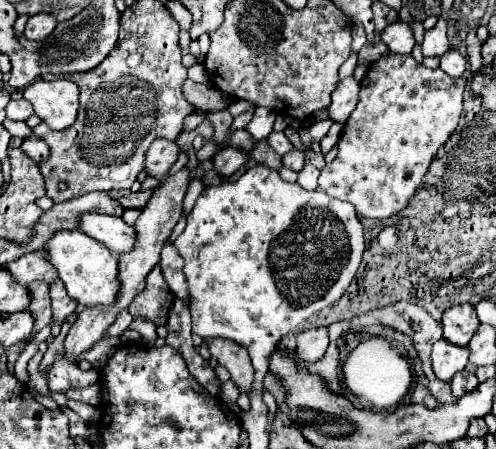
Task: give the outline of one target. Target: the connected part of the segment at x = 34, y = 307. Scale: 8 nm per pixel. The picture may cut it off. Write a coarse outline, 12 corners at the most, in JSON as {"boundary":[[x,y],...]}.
{"boundary":[[30,284],[34,330],[28,342],[50,322],[48,284]]}

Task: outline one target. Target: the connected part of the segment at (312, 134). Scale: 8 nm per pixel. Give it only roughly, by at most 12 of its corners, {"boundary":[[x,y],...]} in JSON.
{"boundary":[[333,121],[314,122],[312,128],[300,130],[302,142],[320,142]]}

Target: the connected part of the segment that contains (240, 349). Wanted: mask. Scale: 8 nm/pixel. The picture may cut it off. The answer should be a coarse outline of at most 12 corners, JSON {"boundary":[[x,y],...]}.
{"boundary":[[208,338],[212,358],[250,394],[254,368],[248,350],[234,340]]}

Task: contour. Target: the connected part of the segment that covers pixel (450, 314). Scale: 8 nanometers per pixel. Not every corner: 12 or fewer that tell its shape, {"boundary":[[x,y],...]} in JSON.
{"boundary":[[468,302],[442,316],[444,340],[468,346],[480,320]]}

